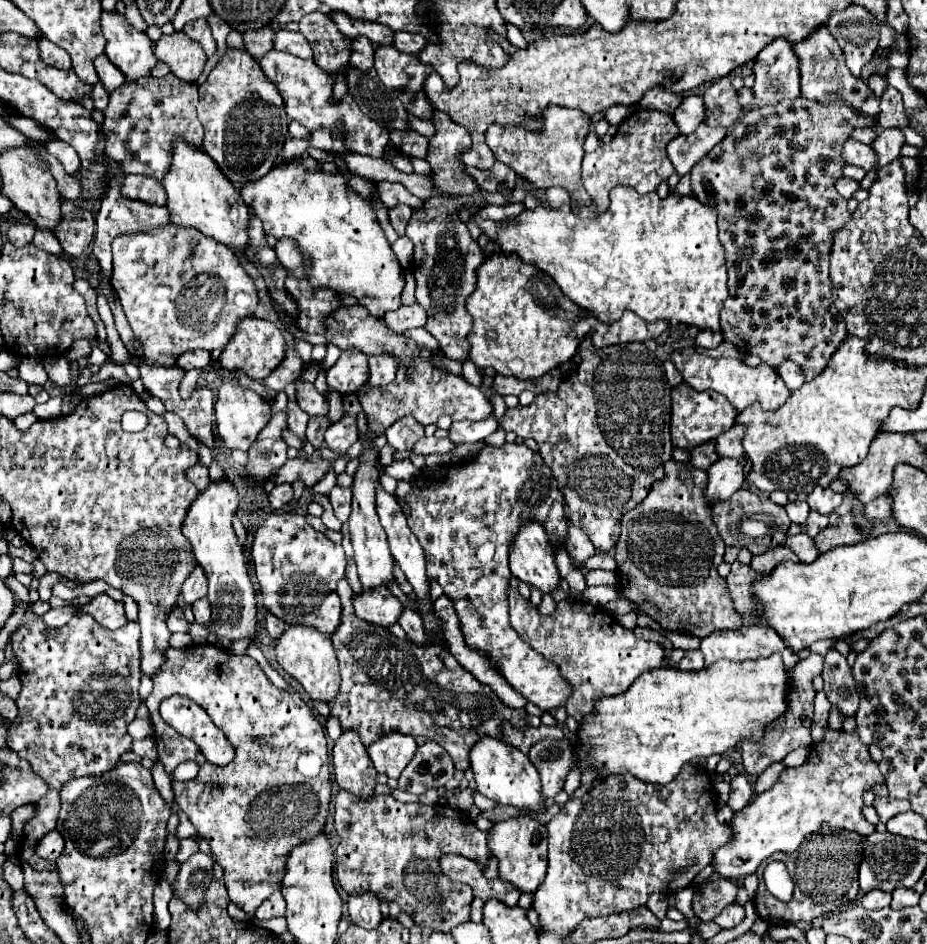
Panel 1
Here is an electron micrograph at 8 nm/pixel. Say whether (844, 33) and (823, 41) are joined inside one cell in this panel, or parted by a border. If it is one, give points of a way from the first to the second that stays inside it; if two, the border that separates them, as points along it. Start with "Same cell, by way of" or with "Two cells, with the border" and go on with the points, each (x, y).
Two cells, with the border (826, 25), (827, 30), (835, 37), (845, 55), (847, 68), (849, 68), (853, 76), (860, 77)

